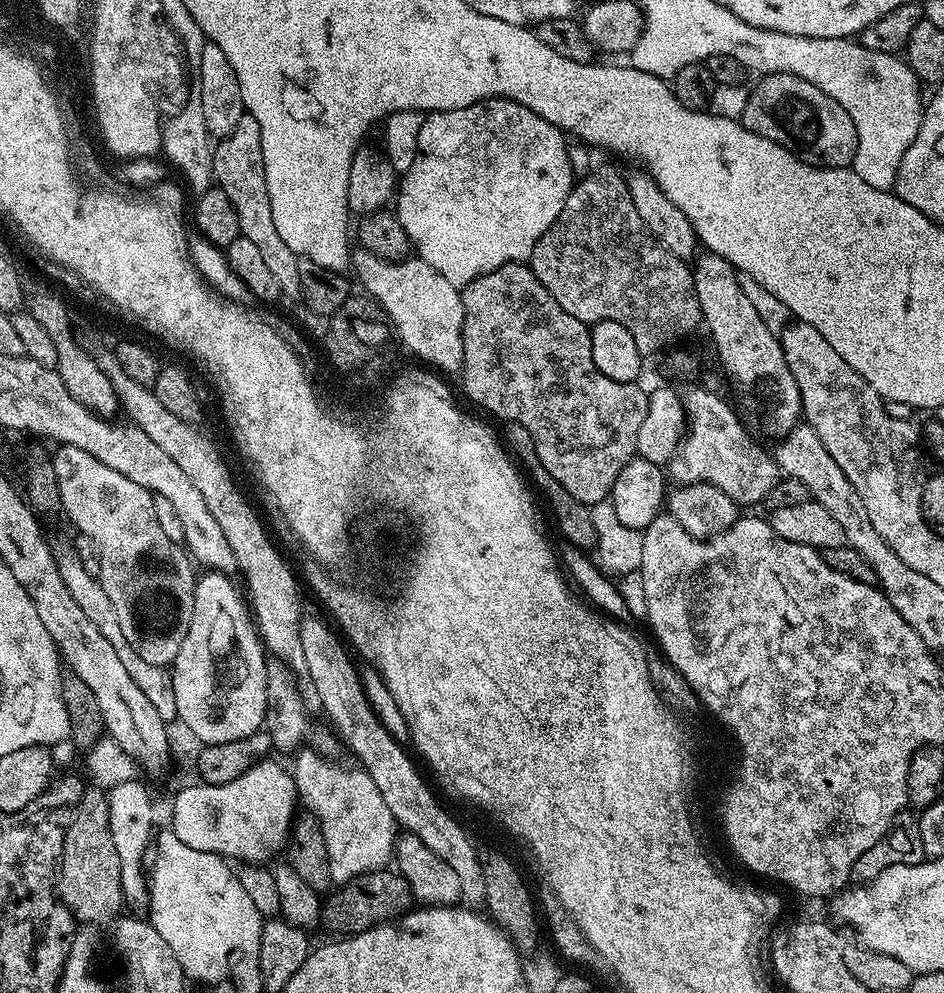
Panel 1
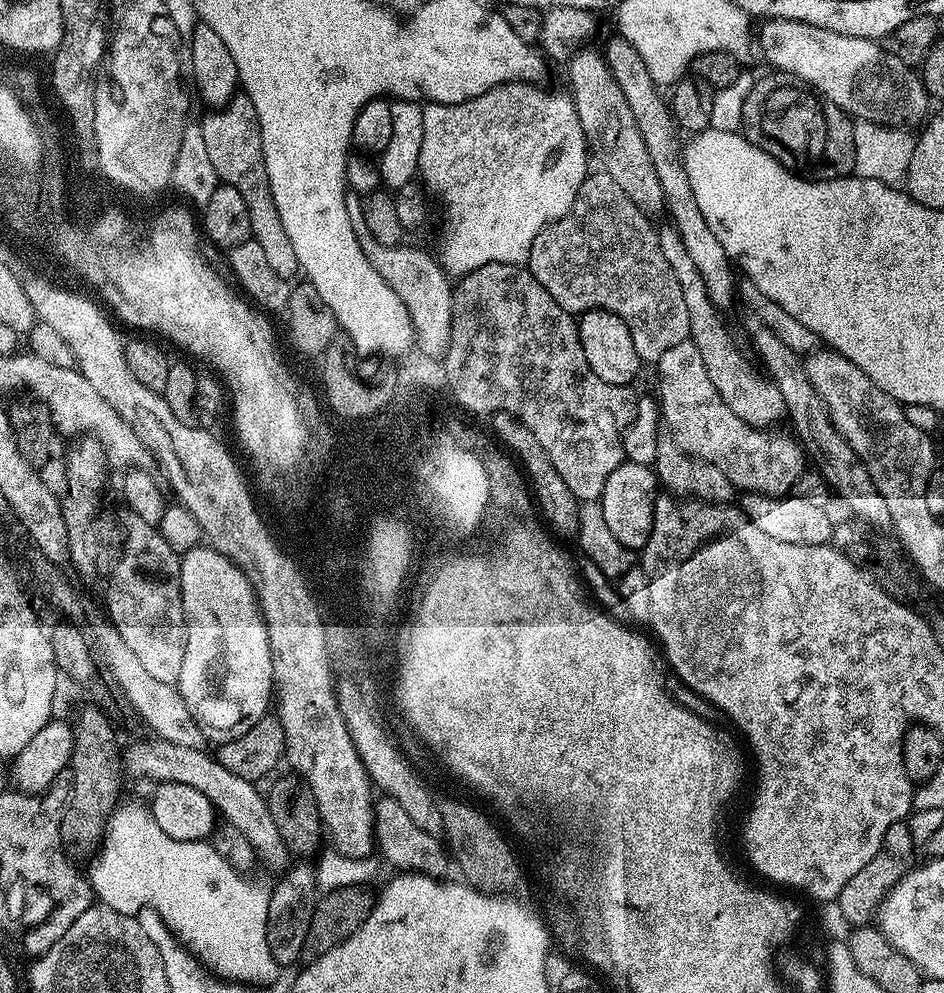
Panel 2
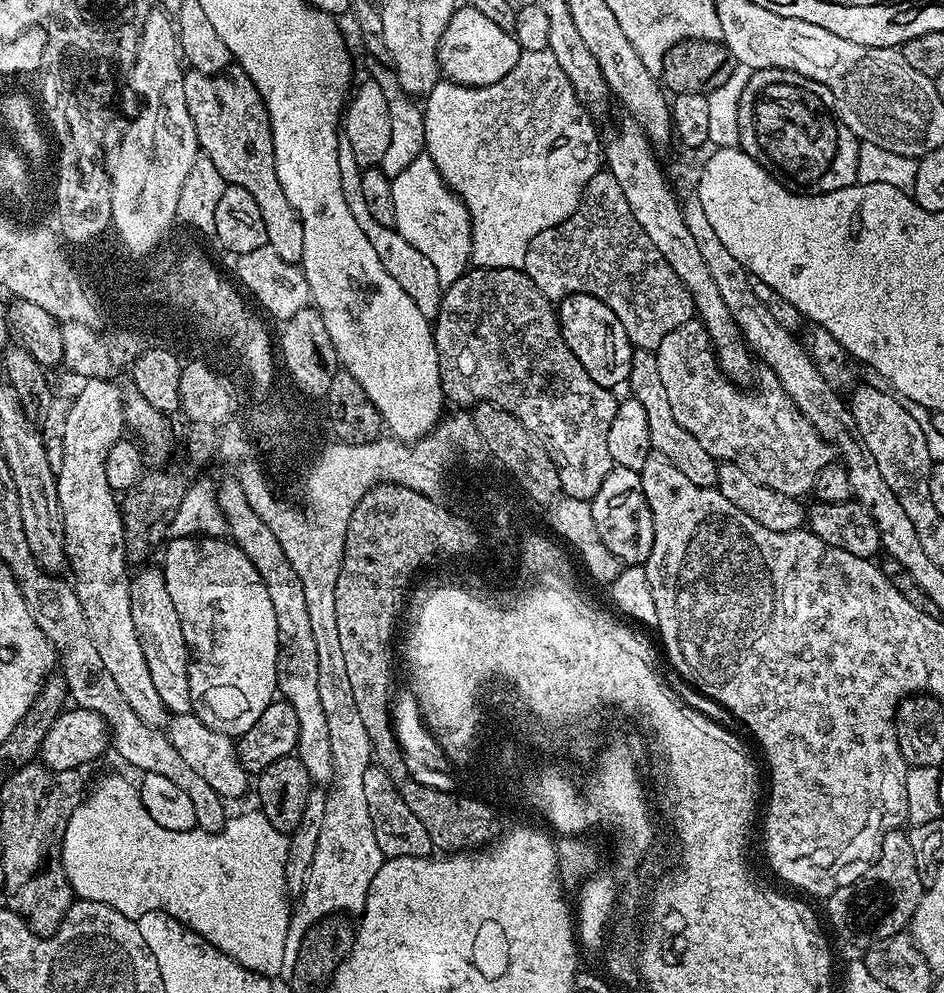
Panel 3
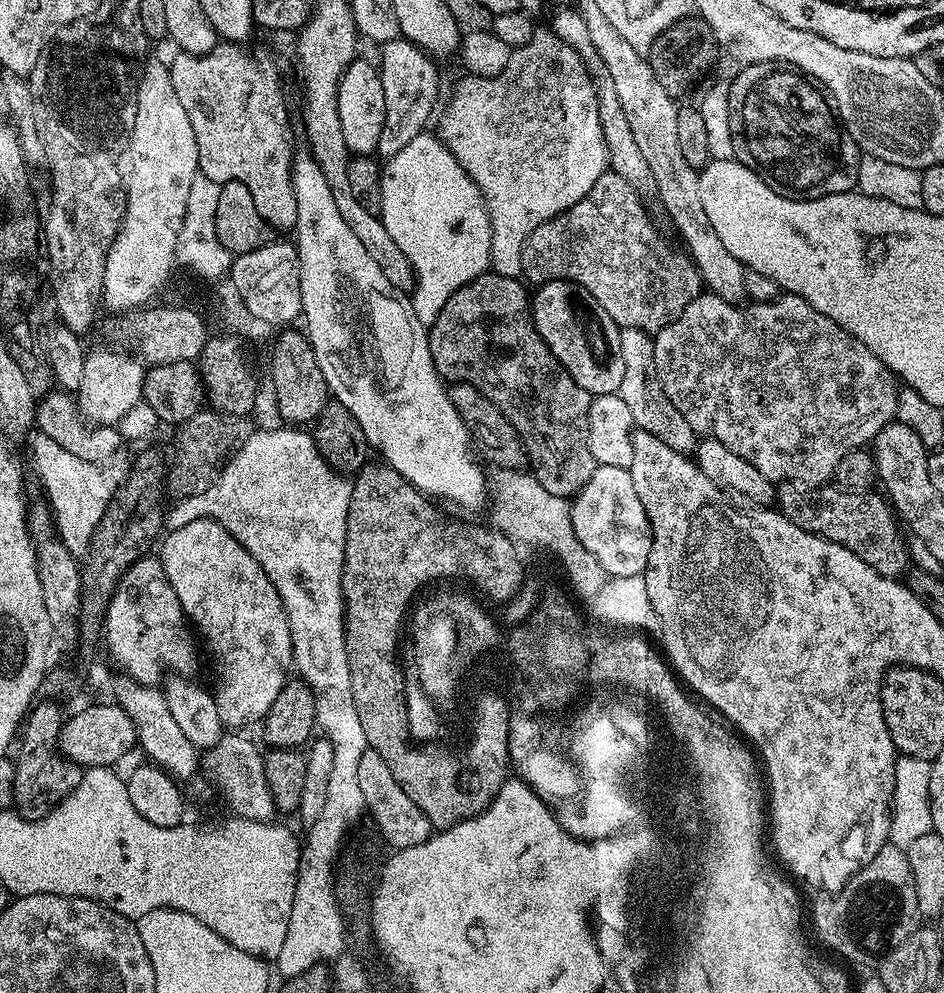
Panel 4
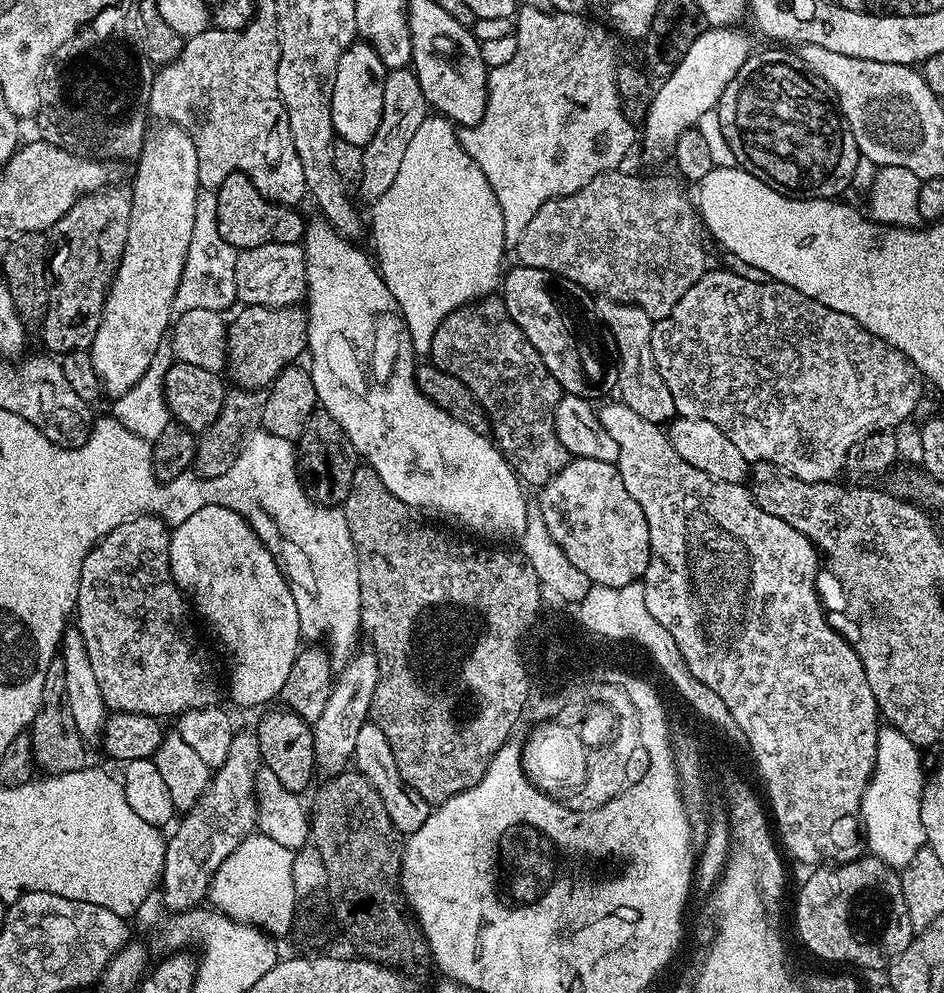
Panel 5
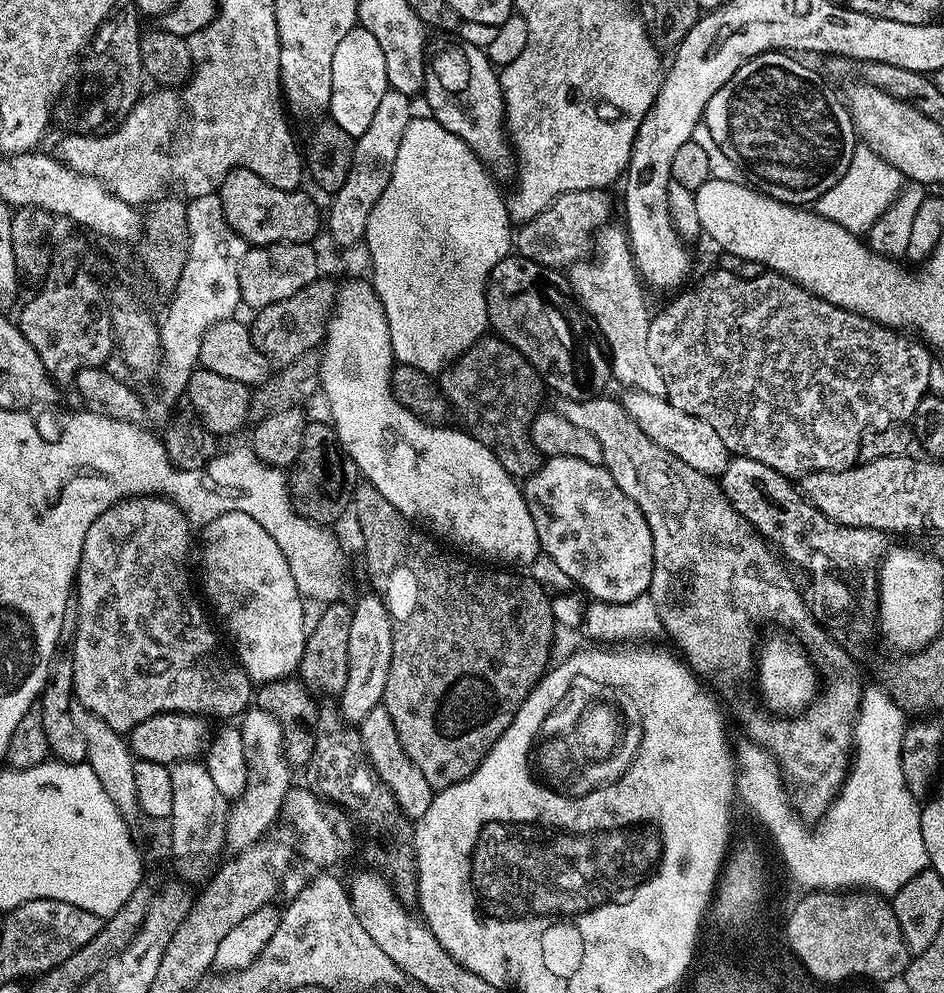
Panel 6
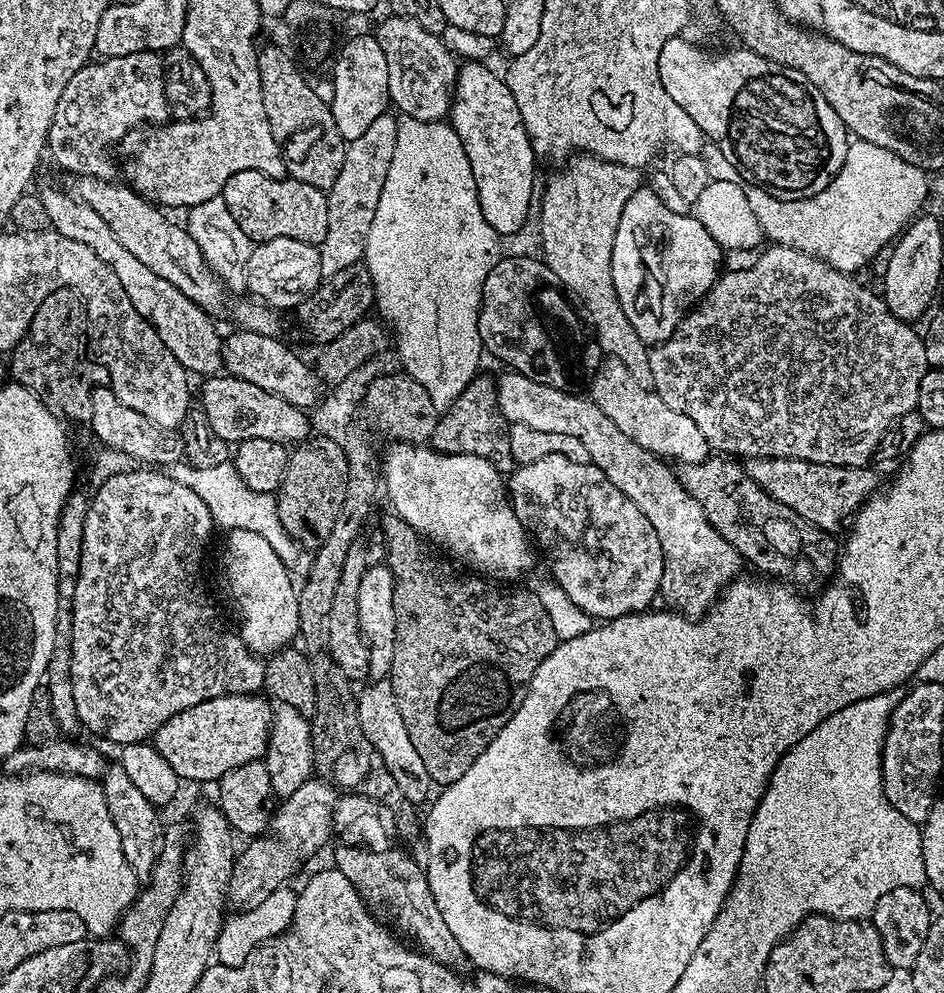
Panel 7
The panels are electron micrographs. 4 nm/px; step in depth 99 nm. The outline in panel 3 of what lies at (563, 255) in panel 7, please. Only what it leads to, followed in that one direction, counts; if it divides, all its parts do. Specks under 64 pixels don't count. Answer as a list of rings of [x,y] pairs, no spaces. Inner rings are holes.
[[[641,349],[633,351],[631,370],[626,384],[627,387],[630,386],[631,397],[641,402],[646,413],[653,451],[678,467],[678,470],[695,485],[707,488],[715,487],[719,463],[712,455],[706,453],[706,450],[699,445],[698,440],[685,427],[679,425],[667,399],[666,389],[663,388],[662,378],[659,377],[657,358],[653,351]]]

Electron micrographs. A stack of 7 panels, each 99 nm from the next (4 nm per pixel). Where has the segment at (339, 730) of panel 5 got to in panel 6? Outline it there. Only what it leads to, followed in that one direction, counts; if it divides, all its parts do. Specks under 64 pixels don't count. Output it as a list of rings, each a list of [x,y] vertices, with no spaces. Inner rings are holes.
[[[367,595],[351,605],[348,673],[346,686],[338,697],[340,714],[352,726],[358,726],[372,708],[381,707],[386,690],[386,674],[390,674],[390,654],[394,650],[392,619],[388,607],[384,605],[383,595]]]

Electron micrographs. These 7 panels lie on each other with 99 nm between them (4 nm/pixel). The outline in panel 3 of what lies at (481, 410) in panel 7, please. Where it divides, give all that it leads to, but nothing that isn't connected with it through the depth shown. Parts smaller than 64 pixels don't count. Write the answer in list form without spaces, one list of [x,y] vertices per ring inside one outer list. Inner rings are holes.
[[[469,267],[443,289],[432,337],[438,350],[440,379],[450,389],[451,403],[453,400],[456,406],[472,406],[483,402],[514,414],[550,454],[560,471],[561,493],[592,501],[594,494],[598,494],[598,486],[606,482],[606,474],[610,474],[614,466],[606,438],[610,434],[610,422],[616,417],[618,396],[613,389],[598,386],[598,382],[586,374],[582,362],[574,358],[560,333],[553,301],[544,297],[531,278],[518,268]]]

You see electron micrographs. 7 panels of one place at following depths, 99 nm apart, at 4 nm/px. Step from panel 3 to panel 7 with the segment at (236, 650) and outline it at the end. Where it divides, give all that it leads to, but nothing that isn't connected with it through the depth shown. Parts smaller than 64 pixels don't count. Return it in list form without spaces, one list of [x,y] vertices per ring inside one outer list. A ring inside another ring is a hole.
[[[233,528],[225,536],[228,537],[224,540],[224,561],[220,564],[220,588],[236,611],[240,623],[238,634],[244,639],[244,645],[257,656],[267,658],[289,647],[299,637],[300,593],[297,585],[292,585],[293,573],[274,554],[274,546],[262,534]]]

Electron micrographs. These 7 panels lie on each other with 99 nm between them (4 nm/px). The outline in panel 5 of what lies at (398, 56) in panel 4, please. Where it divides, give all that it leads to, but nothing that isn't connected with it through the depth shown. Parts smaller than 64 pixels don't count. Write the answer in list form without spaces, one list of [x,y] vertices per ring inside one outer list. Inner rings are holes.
[[[394,68],[389,71],[382,94],[382,122],[378,122],[378,134],[364,149],[362,154],[362,174],[358,187],[368,202],[375,202],[379,196],[390,190],[398,170],[402,166],[402,158],[406,154],[406,146],[410,146],[410,138],[414,138],[418,126],[430,115],[430,109],[422,86],[416,73],[408,68]]]

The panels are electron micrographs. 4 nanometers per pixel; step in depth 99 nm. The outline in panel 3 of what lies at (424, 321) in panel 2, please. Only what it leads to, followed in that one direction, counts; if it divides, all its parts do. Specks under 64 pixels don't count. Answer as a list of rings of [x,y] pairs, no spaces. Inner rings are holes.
[[[337,139],[336,153],[342,178],[342,194],[346,198],[346,206],[350,206],[350,214],[354,214],[354,222],[358,222],[358,230],[362,230],[366,238],[370,238],[370,246],[374,246],[374,251],[378,253],[378,262],[382,262],[382,266],[386,266],[386,274],[390,274],[390,278],[394,278],[394,282],[398,282],[398,286],[402,286],[402,290],[406,290],[406,294],[414,298],[414,306],[418,306],[424,316],[435,317],[436,311],[440,309],[442,285],[438,282],[438,270],[434,270],[434,262],[430,262],[426,254],[414,250],[414,246],[410,246],[410,242],[406,242],[406,238],[402,238],[402,234],[395,228],[387,228],[382,226],[382,222],[374,222],[374,218],[370,218],[370,210],[362,198],[362,169],[358,162],[354,162],[350,142]]]

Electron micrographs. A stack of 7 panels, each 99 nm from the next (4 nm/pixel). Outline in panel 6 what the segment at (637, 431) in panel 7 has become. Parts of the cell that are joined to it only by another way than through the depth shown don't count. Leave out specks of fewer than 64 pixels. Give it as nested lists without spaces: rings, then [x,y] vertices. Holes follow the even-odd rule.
[[[628,388],[624,393],[626,393],[622,397],[624,410],[628,417],[639,426],[642,434],[646,434],[646,438],[662,446],[662,450],[674,454],[674,458],[682,458],[686,466],[694,466],[694,470],[702,474],[719,478],[726,470],[730,453],[726,442],[718,438],[710,422],[702,422],[702,418],[694,418],[694,414],[686,414],[686,410],[678,410],[678,406],[671,404],[665,397],[644,394],[636,388]]]

